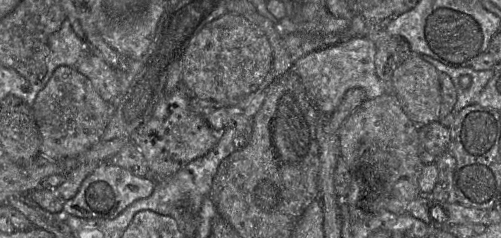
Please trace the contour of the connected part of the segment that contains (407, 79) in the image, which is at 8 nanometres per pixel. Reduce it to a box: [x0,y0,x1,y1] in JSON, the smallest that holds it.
[392,52,441,126]

